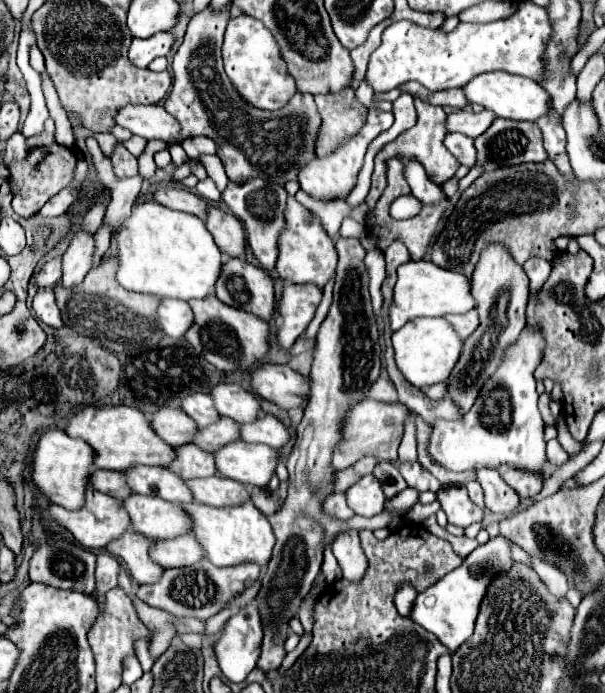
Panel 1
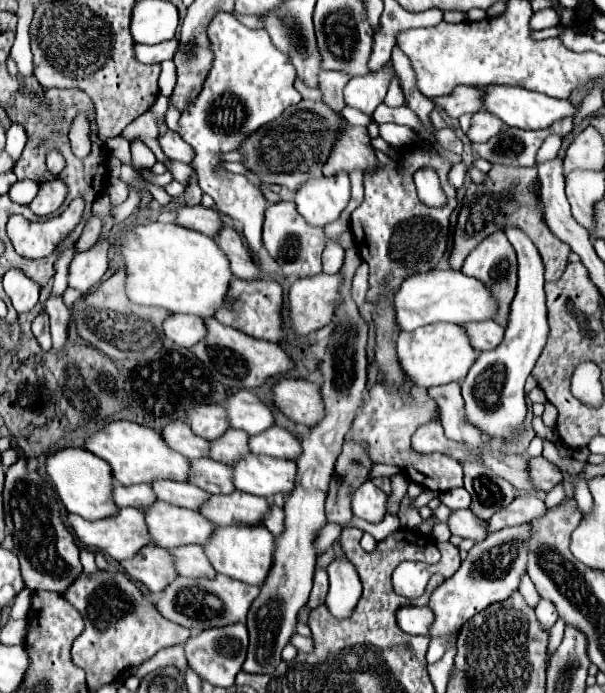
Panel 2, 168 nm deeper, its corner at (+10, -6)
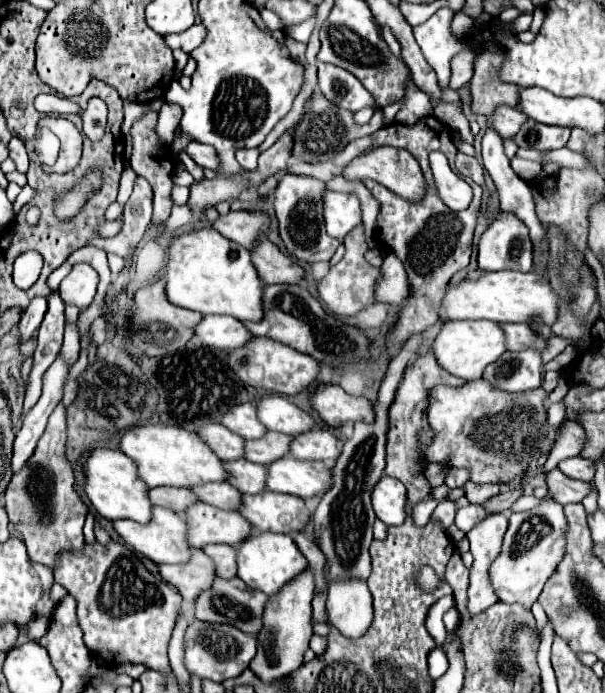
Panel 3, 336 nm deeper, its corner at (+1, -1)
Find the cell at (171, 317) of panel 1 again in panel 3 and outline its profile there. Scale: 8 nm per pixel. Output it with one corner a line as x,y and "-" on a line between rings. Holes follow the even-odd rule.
205,315
203,321
197,325
195,335
209,347
231,351
251,341
255,335
235,317
227,315

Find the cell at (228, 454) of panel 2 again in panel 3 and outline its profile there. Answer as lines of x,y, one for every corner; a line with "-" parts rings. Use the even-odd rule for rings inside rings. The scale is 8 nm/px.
269,431
265,437
245,443
245,459
269,465
275,459
285,457
289,453
289,445
291,445
291,435

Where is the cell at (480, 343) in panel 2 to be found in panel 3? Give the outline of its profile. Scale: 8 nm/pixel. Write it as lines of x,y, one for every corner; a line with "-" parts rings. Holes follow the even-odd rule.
511,323
501,325
507,337
507,349
509,351
523,351
523,349
539,349
539,353
547,347
547,339
539,337
529,323

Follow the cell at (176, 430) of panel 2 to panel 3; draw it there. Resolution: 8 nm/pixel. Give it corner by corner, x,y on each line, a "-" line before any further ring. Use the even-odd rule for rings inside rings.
203,423
201,429
197,431
201,435
201,439
211,445
211,449
215,451
215,455
223,461
235,461
235,459
243,459
243,445
245,439
239,437
237,433
231,433
227,427
223,427
221,423

